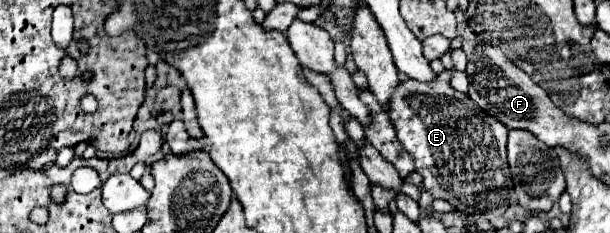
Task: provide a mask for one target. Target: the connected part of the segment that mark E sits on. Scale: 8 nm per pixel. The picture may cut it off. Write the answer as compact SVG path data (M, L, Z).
M440 72L434 82L402 82L390 98L390 118L396 128L396 136L414 158L416 170L422 174L422 188L432 194L432 198L448 200L456 210L474 212L480 208L480 194L510 188L510 170L506 160L506 136L508 128L496 118L478 108L478 104L468 96L450 86L450 72Z

